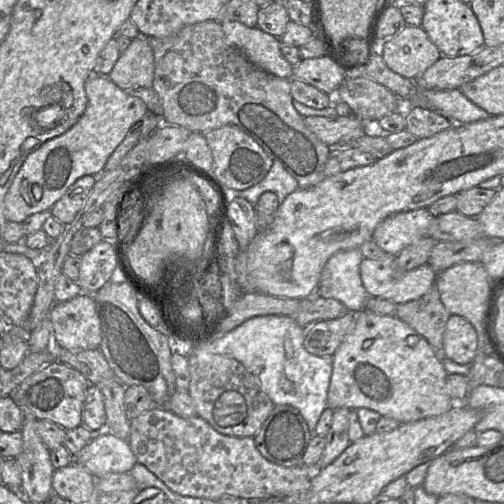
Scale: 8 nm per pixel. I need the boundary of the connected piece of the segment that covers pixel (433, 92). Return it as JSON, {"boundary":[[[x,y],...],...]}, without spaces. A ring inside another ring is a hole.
{"boundary":[[[458,88],[420,90],[422,100],[412,105],[433,110],[451,120],[453,124],[466,124],[492,116],[468,99]]]}

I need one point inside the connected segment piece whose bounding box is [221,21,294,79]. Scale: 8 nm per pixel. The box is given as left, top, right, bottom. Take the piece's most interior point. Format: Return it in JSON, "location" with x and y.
{"location":[264,50]}

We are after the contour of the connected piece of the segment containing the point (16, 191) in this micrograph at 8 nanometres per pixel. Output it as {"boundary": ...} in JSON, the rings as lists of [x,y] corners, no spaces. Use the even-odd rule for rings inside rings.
{"boundary":[[[91,75],[87,78],[85,91],[88,103],[79,120],[64,134],[46,141],[31,152],[22,164],[4,197],[4,214],[8,222],[23,223],[34,213],[51,210],[52,206],[76,180],[85,175],[98,176],[131,127],[148,111],[146,104],[141,99],[122,90],[105,75]]]}

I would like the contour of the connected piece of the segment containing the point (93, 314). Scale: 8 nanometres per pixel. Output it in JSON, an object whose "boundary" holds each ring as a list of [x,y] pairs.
{"boundary":[[[82,293],[66,302],[55,302],[49,318],[57,348],[71,351],[99,349],[101,321],[91,294]]]}

